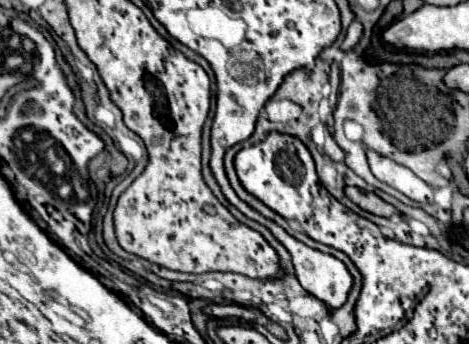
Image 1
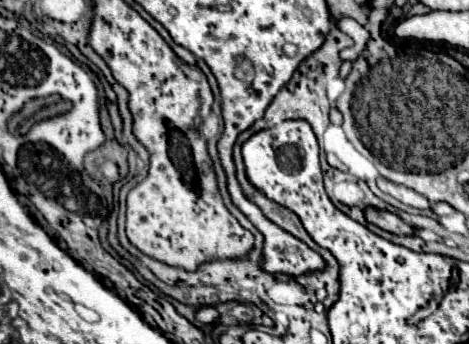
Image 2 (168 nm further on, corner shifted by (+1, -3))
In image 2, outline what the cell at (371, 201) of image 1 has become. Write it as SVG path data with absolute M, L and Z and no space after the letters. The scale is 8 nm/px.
M366 207L366 221L378 225L380 229L386 229L390 233L396 233L396 235L412 235L412 231L414 231L398 215L390 213L390 211L376 209L376 207Z

